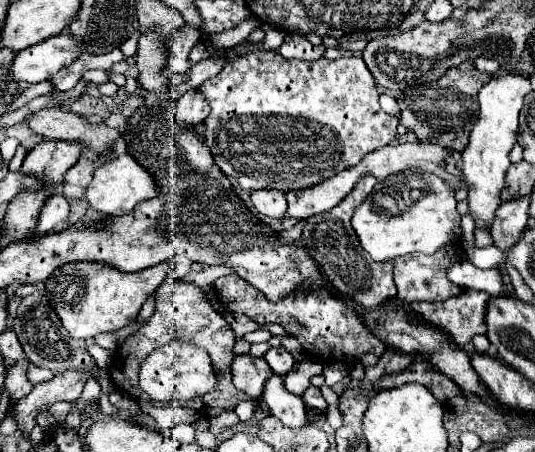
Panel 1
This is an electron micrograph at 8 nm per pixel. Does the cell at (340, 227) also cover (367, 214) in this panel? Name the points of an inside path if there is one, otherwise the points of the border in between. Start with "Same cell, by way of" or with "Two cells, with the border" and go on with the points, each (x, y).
Two cells, with the border (375, 188), (368, 195), (364, 204), (361, 204), (355, 210), (351, 220), (352, 227), (358, 236), (362, 248)

